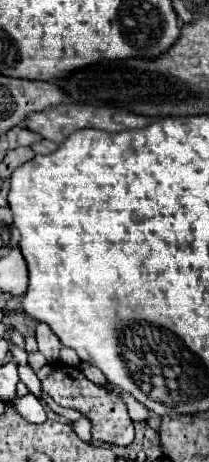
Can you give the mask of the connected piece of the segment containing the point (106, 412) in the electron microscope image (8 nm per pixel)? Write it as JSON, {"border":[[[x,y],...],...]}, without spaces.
{"border":[[[53,364],[53,372],[49,378],[41,382],[43,392],[47,392],[59,406],[67,406],[73,410],[79,410],[89,422],[91,422],[91,434],[93,440],[115,444],[115,446],[129,446],[133,442],[133,422],[127,414],[125,402],[119,398],[117,390],[107,390],[105,386],[93,384],[91,380],[85,378],[85,374],[79,368],[65,366],[65,364]]]}

